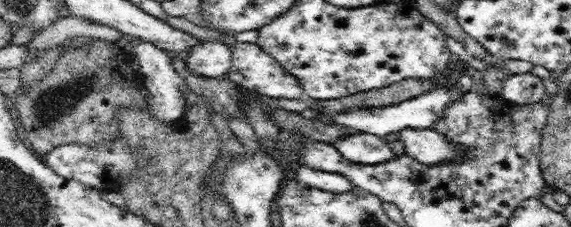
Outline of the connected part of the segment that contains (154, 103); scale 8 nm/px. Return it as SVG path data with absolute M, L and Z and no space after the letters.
M127 36L129 46L131 47L131 56L135 56L139 62L138 74L141 76L141 82L150 94L150 100L147 101L147 109L150 115L154 116L156 121L163 125L171 125L174 121L184 117L187 109L186 80L174 69L171 56L173 54L166 50L156 47L152 42L140 40L138 38Z

